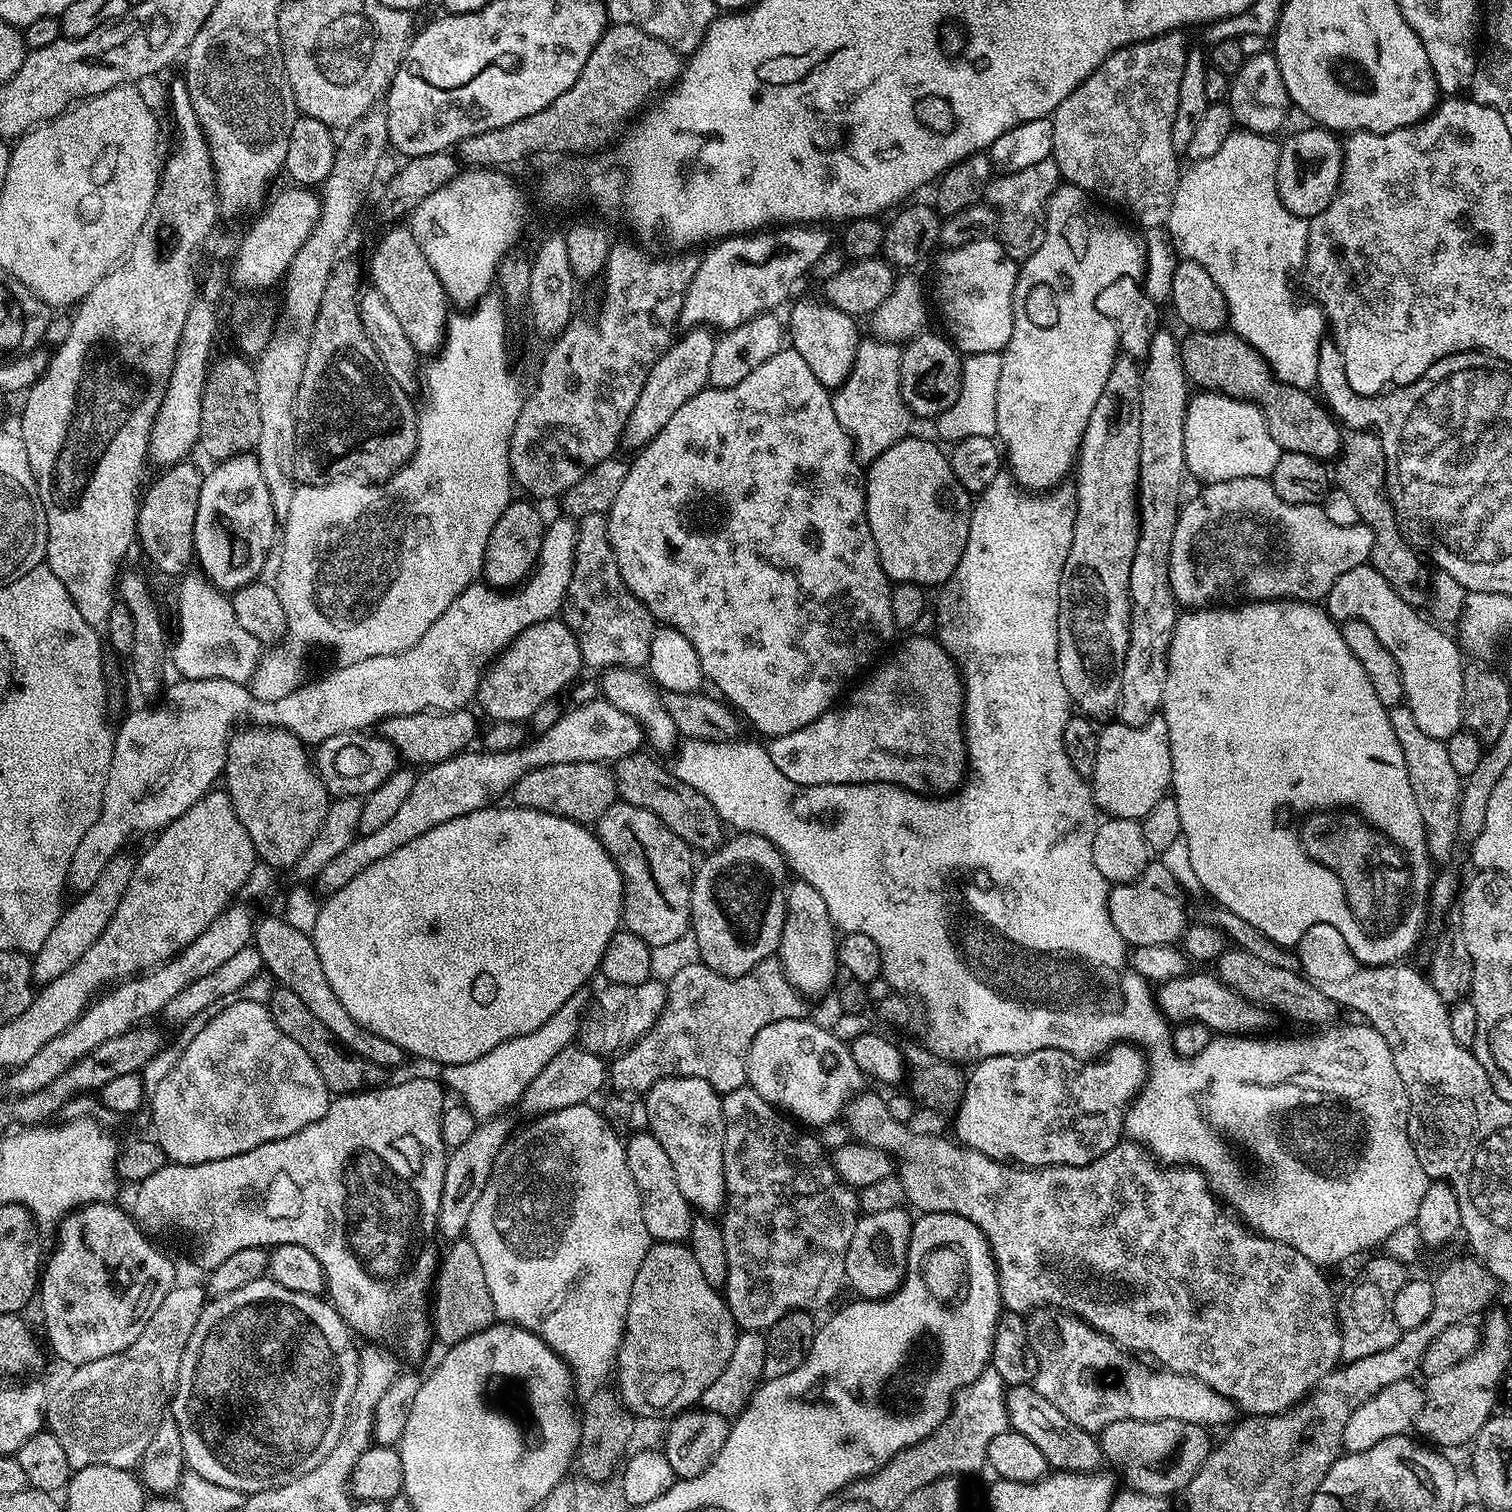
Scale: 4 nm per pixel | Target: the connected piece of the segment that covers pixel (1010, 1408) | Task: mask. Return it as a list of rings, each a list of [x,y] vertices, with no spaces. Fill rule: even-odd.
[[[1030,1384],[1011,1387],[1006,1394],[1009,1427],[1023,1434],[1042,1451],[1049,1467],[1055,1471],[1093,1473],[1103,1463],[1103,1452],[1097,1437],[1077,1426],[1058,1406],[1043,1398]]]

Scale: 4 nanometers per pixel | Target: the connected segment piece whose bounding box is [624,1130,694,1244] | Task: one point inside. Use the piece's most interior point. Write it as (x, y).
(668, 1217)

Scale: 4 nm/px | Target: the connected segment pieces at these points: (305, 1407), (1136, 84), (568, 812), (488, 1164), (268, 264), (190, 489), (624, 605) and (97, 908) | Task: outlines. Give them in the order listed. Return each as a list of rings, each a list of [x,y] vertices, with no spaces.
[[[267,1278],[250,1282],[250,1286],[234,1290],[234,1294],[209,1299],[200,1311],[194,1334],[190,1334],[186,1342],[180,1375],[176,1377],[176,1387],[170,1397],[170,1414],[177,1420],[185,1465],[217,1486],[230,1487],[245,1494],[281,1488],[286,1486],[286,1482],[294,1482],[294,1478],[302,1478],[302,1474],[310,1474],[310,1470],[314,1470],[314,1466],[318,1466],[318,1462],[322,1462],[326,1454],[338,1446],[338,1438],[342,1438],[342,1430],[346,1427],[350,1394],[354,1394],[360,1360],[358,1344],[352,1339],[353,1333],[327,1299],[286,1290],[286,1286],[278,1286],[278,1282]]]
[[[1177,30],[1155,36],[1149,40],[1143,40],[1137,44],[1131,44],[1125,48],[1119,48],[1117,52],[1106,58],[1106,62],[1102,62],[1102,66],[1098,66],[1098,70],[1094,70],[1094,74],[1090,74],[1090,78],[1086,78],[1086,82],[1078,85],[1057,106],[1056,111],[1050,117],[1054,126],[1054,146],[1052,147],[1051,159],[1056,161],[1061,177],[1067,183],[1073,184],[1075,188],[1080,188],[1083,192],[1091,194],[1097,201],[1103,202],[1105,205],[1113,204],[1113,206],[1108,205],[1113,209],[1121,208],[1126,215],[1133,216],[1141,224],[1141,229],[1144,230],[1167,225],[1168,216],[1172,212],[1172,203],[1176,197],[1176,187],[1179,186],[1182,175],[1182,167],[1180,168],[1179,162],[1176,161],[1178,150],[1174,146],[1172,135],[1174,134],[1174,114],[1178,110],[1178,86],[1182,86],[1182,70],[1186,70],[1186,58],[1190,51],[1190,45],[1188,45],[1188,40],[1184,35],[1183,31]]]
[[[562,762],[554,766],[542,766],[530,770],[510,789],[511,803],[517,808],[529,808],[546,814],[554,814],[562,818],[570,818],[574,822],[585,826],[595,825],[597,820],[610,810],[610,806],[617,803],[616,778],[613,769],[607,763],[595,764],[594,762]]]
[[[488,1118],[477,1123],[474,1134],[470,1134],[467,1142],[448,1152],[446,1170],[442,1178],[442,1200],[438,1206],[436,1227],[439,1235],[447,1238],[460,1238],[465,1235],[470,1218],[470,1210],[474,1210],[474,1202],[482,1196],[482,1190],[492,1176],[492,1167],[496,1164],[496,1156],[506,1143],[504,1128],[499,1119]]]
[[[302,186],[288,188],[271,202],[240,242],[234,260],[232,280],[242,290],[262,292],[275,283],[277,285],[287,275],[290,262],[317,224],[320,217],[320,199],[317,193]]]
[[[181,462],[167,465],[152,485],[145,487],[136,513],[138,548],[148,555],[148,560],[160,572],[180,578],[193,567],[194,514],[204,476],[192,465]]]
[[[586,514],[579,517],[578,527],[576,530],[576,549],[574,550],[574,570],[572,571],[572,577],[570,578],[570,586],[568,587],[568,593],[564,599],[564,607],[562,609],[562,619],[564,624],[572,633],[574,638],[578,642],[578,648],[582,654],[585,665],[590,669],[597,668],[597,670],[603,670],[605,668],[639,668],[643,669],[647,665],[650,658],[650,642],[652,641],[652,635],[656,633],[658,627],[657,621],[652,619],[650,610],[646,610],[646,606],[639,600],[633,592],[626,586],[626,582],[622,578],[622,574],[618,570],[618,558],[614,558],[614,550],[610,546],[610,538],[608,537],[608,518],[605,514]]]
[[[121,854],[112,859],[102,870],[98,882],[94,882],[92,889],[77,895],[76,901],[73,904],[71,901],[61,912],[54,930],[50,930],[50,936],[31,957],[32,979],[37,985],[49,984],[54,978],[66,974],[66,970],[70,970],[70,966],[74,966],[74,962],[78,962],[78,958],[82,958],[82,954],[90,950],[90,946],[99,938],[102,930],[106,930],[110,918],[114,918],[114,910],[118,910],[118,902],[130,882],[132,871],[136,868],[136,860],[127,860],[126,857],[127,855]]]

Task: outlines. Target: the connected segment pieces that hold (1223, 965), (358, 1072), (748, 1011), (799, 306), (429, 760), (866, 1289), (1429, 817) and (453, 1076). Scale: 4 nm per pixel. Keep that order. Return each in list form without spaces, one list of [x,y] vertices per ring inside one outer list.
[[[1229,947],[1216,957],[1214,967],[1216,967],[1215,975],[1238,995],[1245,996],[1251,1004],[1258,1004],[1273,1013],[1281,1012],[1282,1015],[1289,1016],[1300,1024],[1326,1026],[1332,1022],[1330,1020],[1334,1019],[1338,1012],[1337,1004],[1330,998],[1326,998],[1326,994],[1322,994],[1322,990],[1318,990],[1318,987],[1295,967],[1284,968],[1283,963],[1271,964],[1248,953],[1246,949]]]
[[[279,986],[273,989],[268,1000],[266,999],[266,1007],[270,1018],[274,1018],[274,1026],[278,1026],[282,1034],[294,1038],[294,1042],[298,1042],[298,1046],[302,1046],[302,1050],[310,1054],[314,1066],[318,1066],[318,1074],[322,1074],[326,1082],[329,1093],[351,1094],[365,1091],[369,1086],[380,1086],[385,1083],[385,1069],[374,1066],[374,1062],[366,1062],[366,1058],[337,1044],[334,1034],[330,1034],[330,1030],[326,1030],[326,1026],[322,1026],[322,1022],[318,1022],[314,1014],[310,1014],[310,1009],[302,1003],[298,994],[294,994],[294,990],[286,990]]]
[[[775,955],[767,956],[762,962],[758,962],[744,976],[723,976],[714,970],[710,970],[702,963],[685,966],[678,974],[674,975],[672,980],[667,981],[668,1000],[664,1004],[664,1009],[660,1017],[654,1022],[654,1026],[644,1035],[641,1040],[632,1045],[630,1048],[624,1049],[611,1061],[610,1064],[610,1084],[613,1084],[615,1091],[620,1094],[644,1094],[648,1089],[662,1078],[667,1076],[697,1076],[706,1082],[710,1082],[710,1086],[714,1086],[714,1090],[721,1094],[730,1090],[738,1090],[748,1084],[748,1055],[750,1054],[750,1046],[754,1042],[754,1038],[758,1034],[758,1030],[762,1030],[762,1026],[773,1024],[774,1022],[782,1022],[783,1020],[802,1020],[809,1015],[809,1001],[801,996],[800,991],[794,986],[790,986],[790,982],[786,978],[786,974],[780,968],[779,959]]]
[[[823,298],[800,300],[789,310],[788,320],[786,316],[786,332],[790,337],[790,347],[798,354],[802,354],[802,359],[806,361],[806,366],[810,366],[814,378],[818,378],[818,382],[822,382],[824,388],[835,390],[839,388],[842,382],[846,382],[846,378],[854,366],[856,351],[862,339],[862,333],[856,329],[856,324],[857,321],[853,317],[848,316],[834,306],[830,306],[828,301]]]
[[[460,708],[456,712],[438,712],[429,710],[418,714],[402,714],[401,716],[390,716],[378,724],[379,735],[390,741],[396,747],[397,753],[404,756],[409,765],[431,766],[440,764],[443,760],[463,752],[469,747],[472,739],[477,739],[475,711],[468,708]]]
[[[903,1207],[885,1210],[879,1214],[861,1215],[854,1226],[854,1238],[850,1238],[850,1250],[846,1250],[846,1266],[844,1275],[847,1283],[852,1284],[857,1297],[866,1300],[883,1300],[885,1296],[896,1291],[904,1280],[908,1266],[908,1238],[912,1233],[913,1217],[904,1213]]]
[[[1407,703],[1389,708],[1388,717],[1390,726],[1394,726],[1394,738],[1398,738],[1398,746],[1402,746],[1402,758],[1406,758],[1406,770],[1410,774],[1410,786],[1414,786],[1418,810],[1422,810],[1422,822],[1428,831],[1428,854],[1437,865],[1444,864],[1458,845],[1462,778],[1450,762],[1447,743],[1418,730],[1418,721]]]
[[[576,996],[566,998],[564,1008],[550,1014],[550,1018],[546,1022],[542,1022],[542,1026],[538,1026],[538,1030],[534,1030],[530,1034],[522,1034],[518,1038],[510,1038],[506,1042],[494,1046],[494,1050],[482,1054],[482,1058],[474,1058],[474,1062],[447,1065],[443,1069],[444,1076],[442,1075],[445,1089],[452,1091],[453,1088],[461,1096],[457,1097],[462,1101],[464,1107],[468,1108],[477,1118],[488,1118],[493,1114],[500,1114],[496,1112],[506,1111],[511,1104],[519,1105],[526,1086],[540,1073],[542,1066],[546,1066],[548,1057],[553,1056],[558,1048],[564,1047],[566,1042],[571,1041],[574,1034],[579,1033],[582,1017],[586,1012],[585,1004],[583,1005],[579,1000],[580,998]]]

